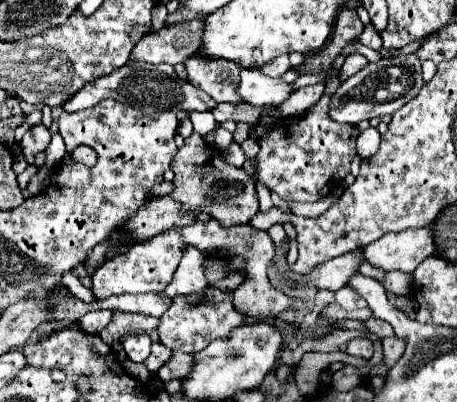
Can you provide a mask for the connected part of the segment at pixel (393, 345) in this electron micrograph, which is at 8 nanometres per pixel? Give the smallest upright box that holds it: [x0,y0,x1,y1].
[383,336,405,368]

